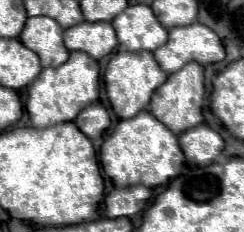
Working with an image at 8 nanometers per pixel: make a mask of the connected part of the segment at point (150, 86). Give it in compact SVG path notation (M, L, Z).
M140 51L140 53L116 53L110 61L108 67L104 71L104 87L106 87L106 95L110 99L110 105L114 109L114 113L120 119L130 119L136 113L144 111L146 105L150 103L152 93L168 79L168 75L160 69L160 65L156 63L154 55L150 51Z

